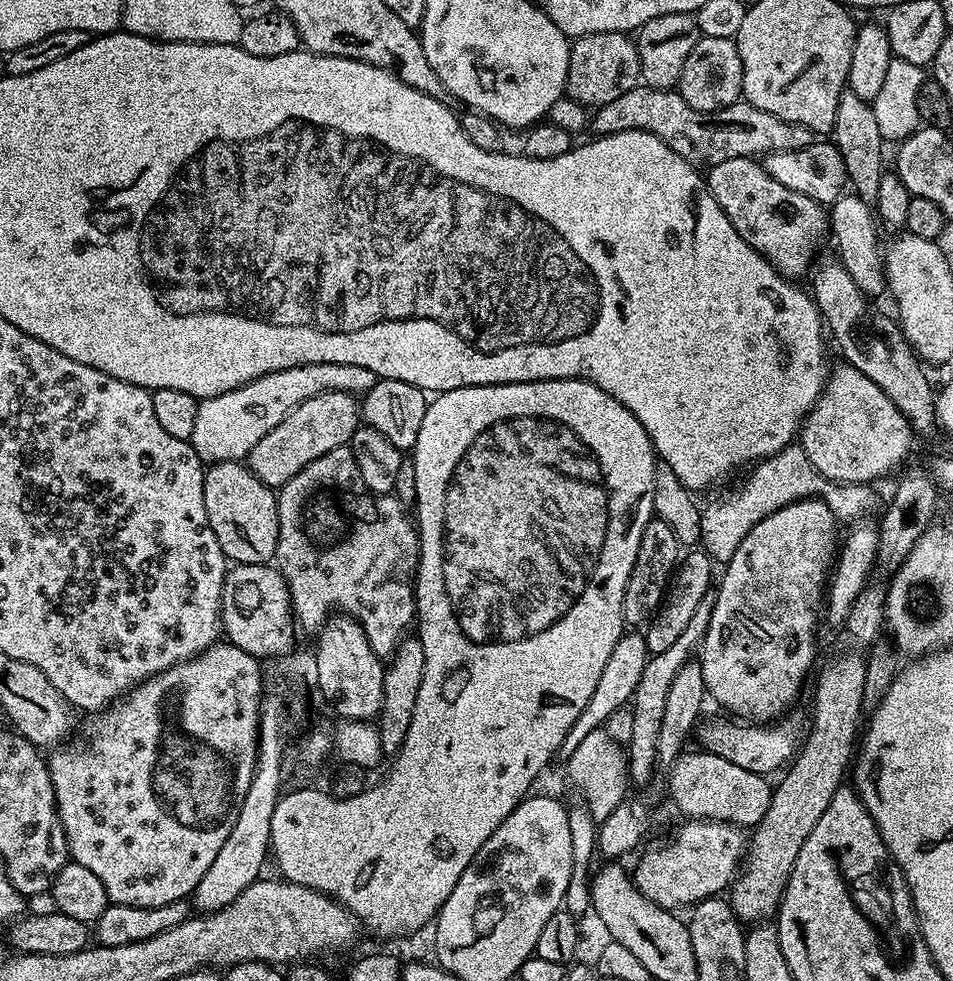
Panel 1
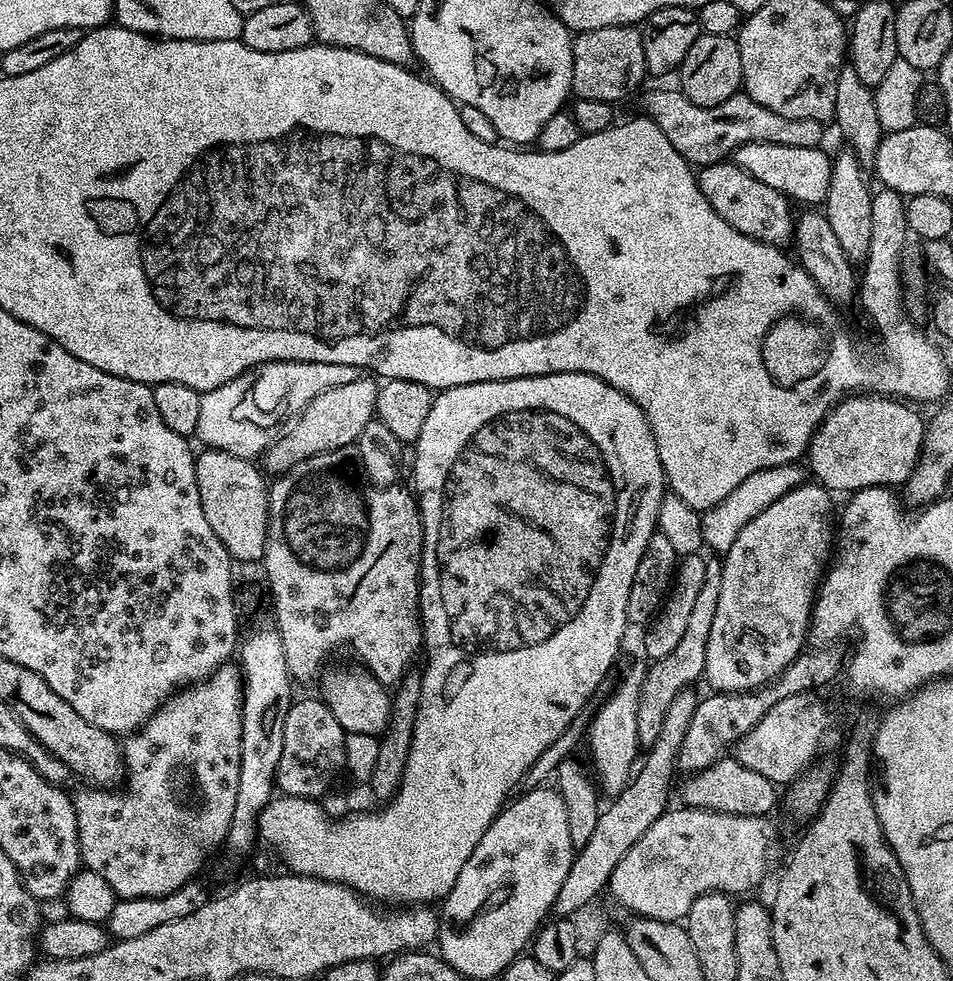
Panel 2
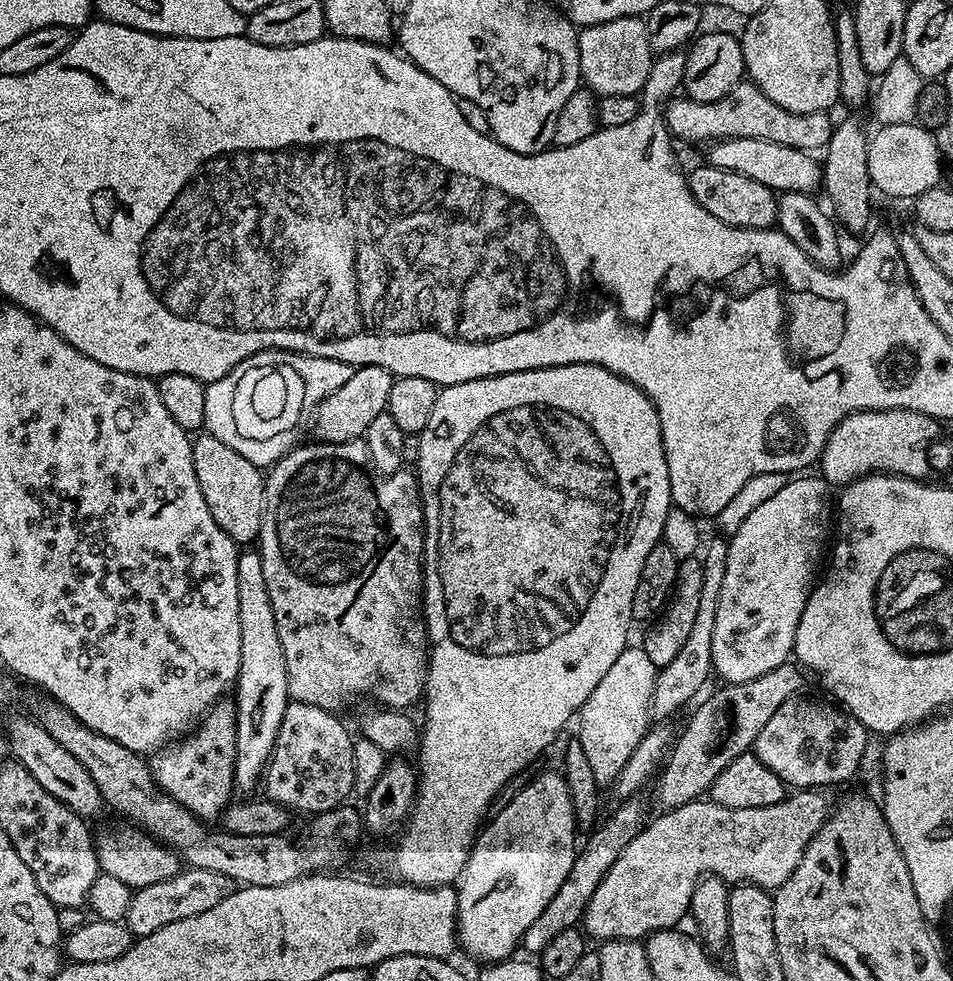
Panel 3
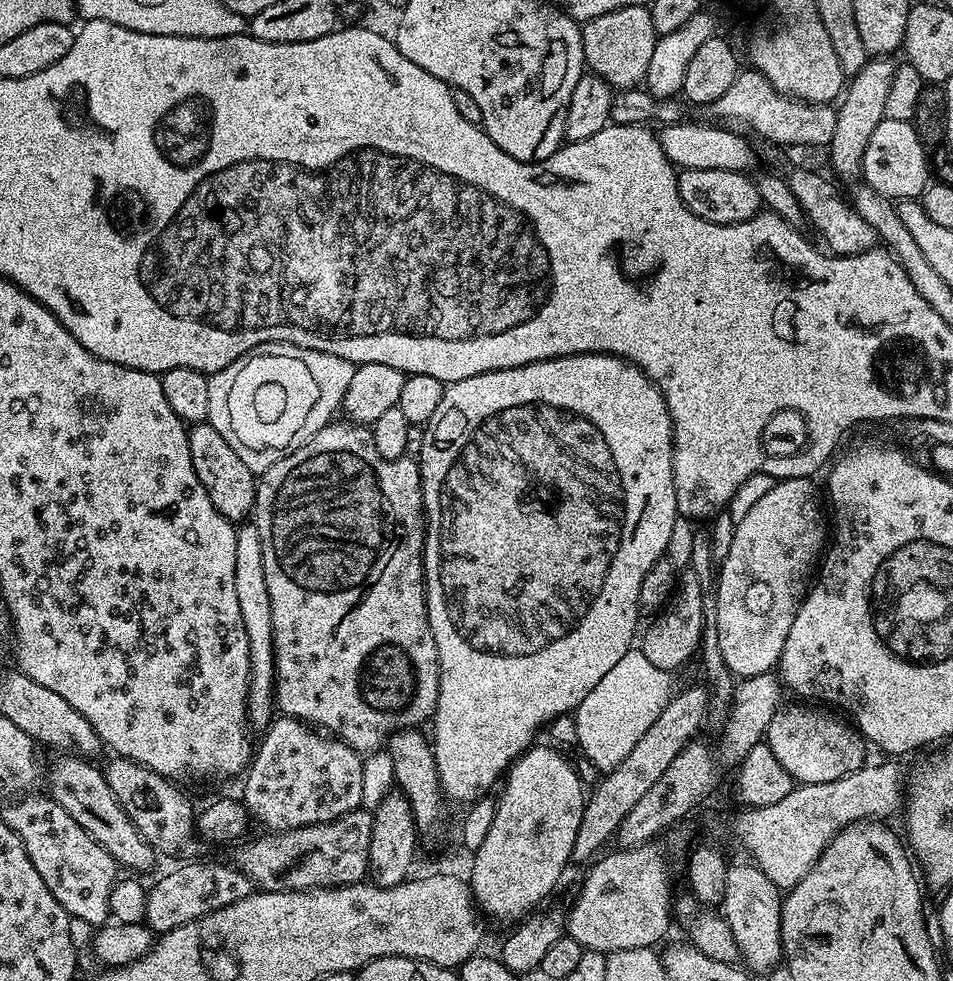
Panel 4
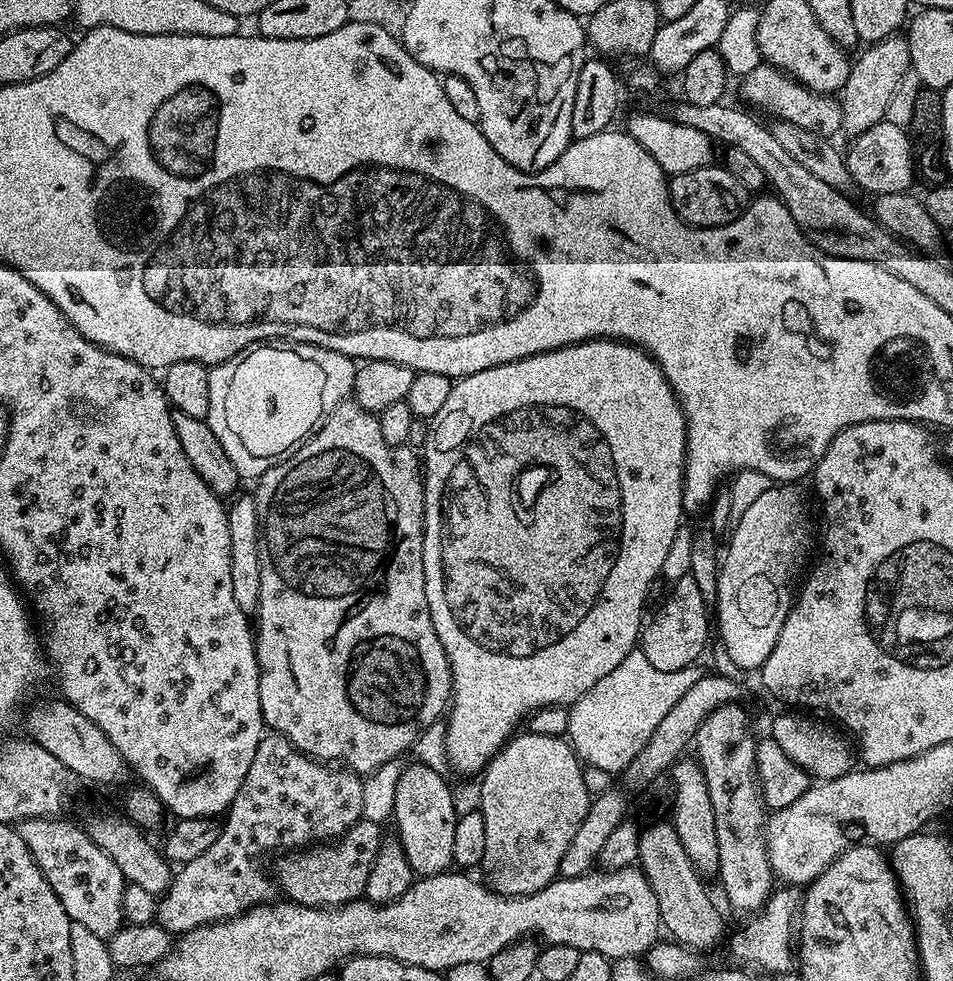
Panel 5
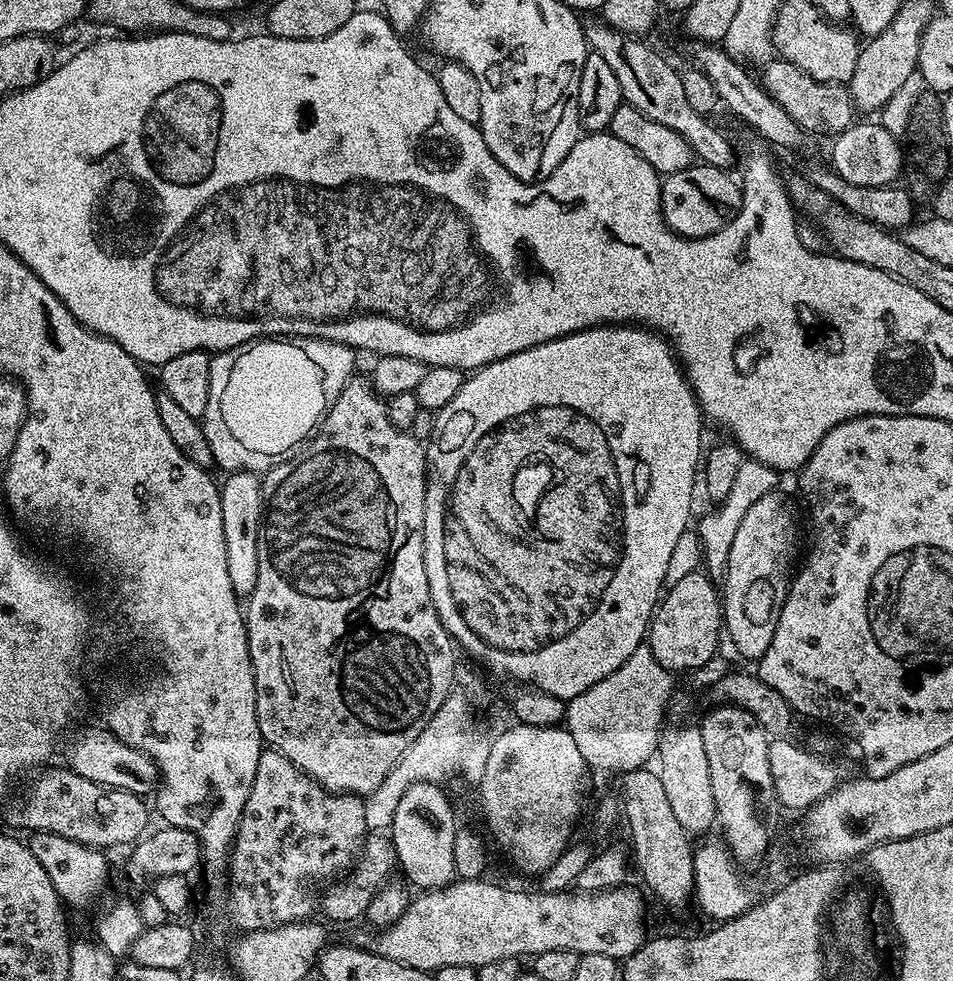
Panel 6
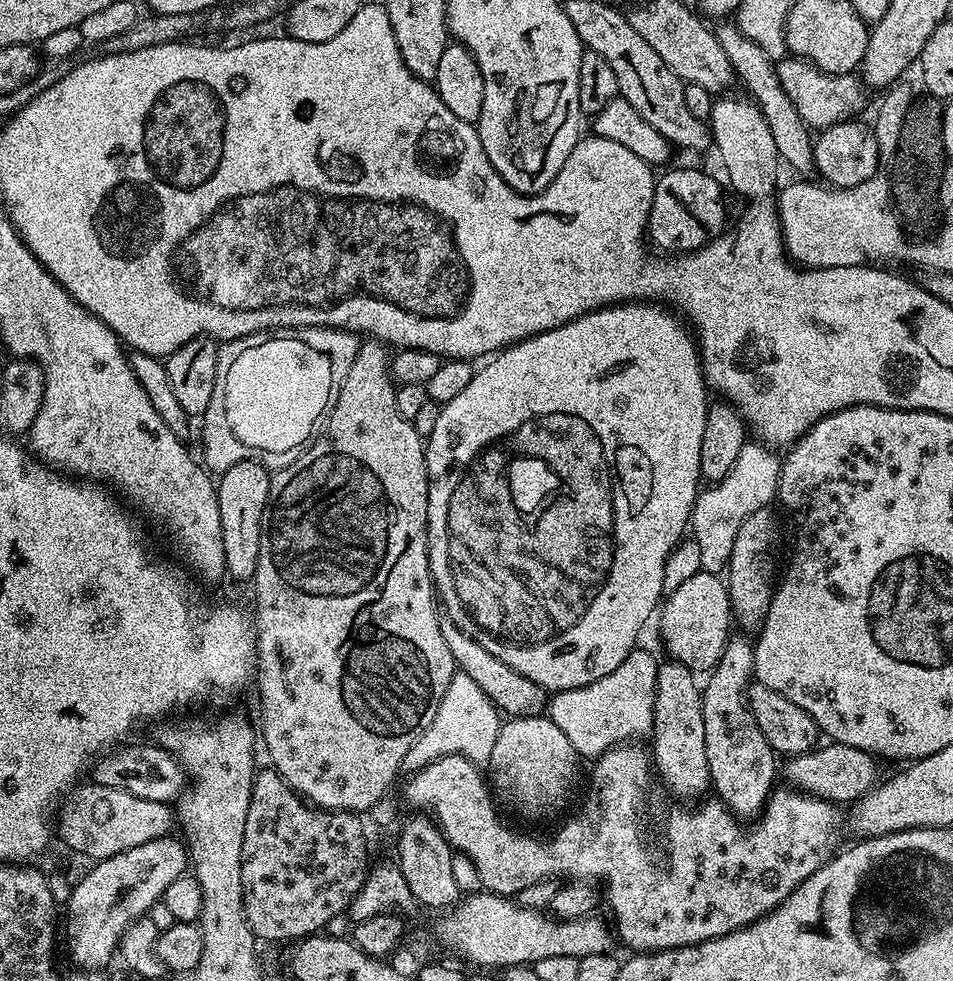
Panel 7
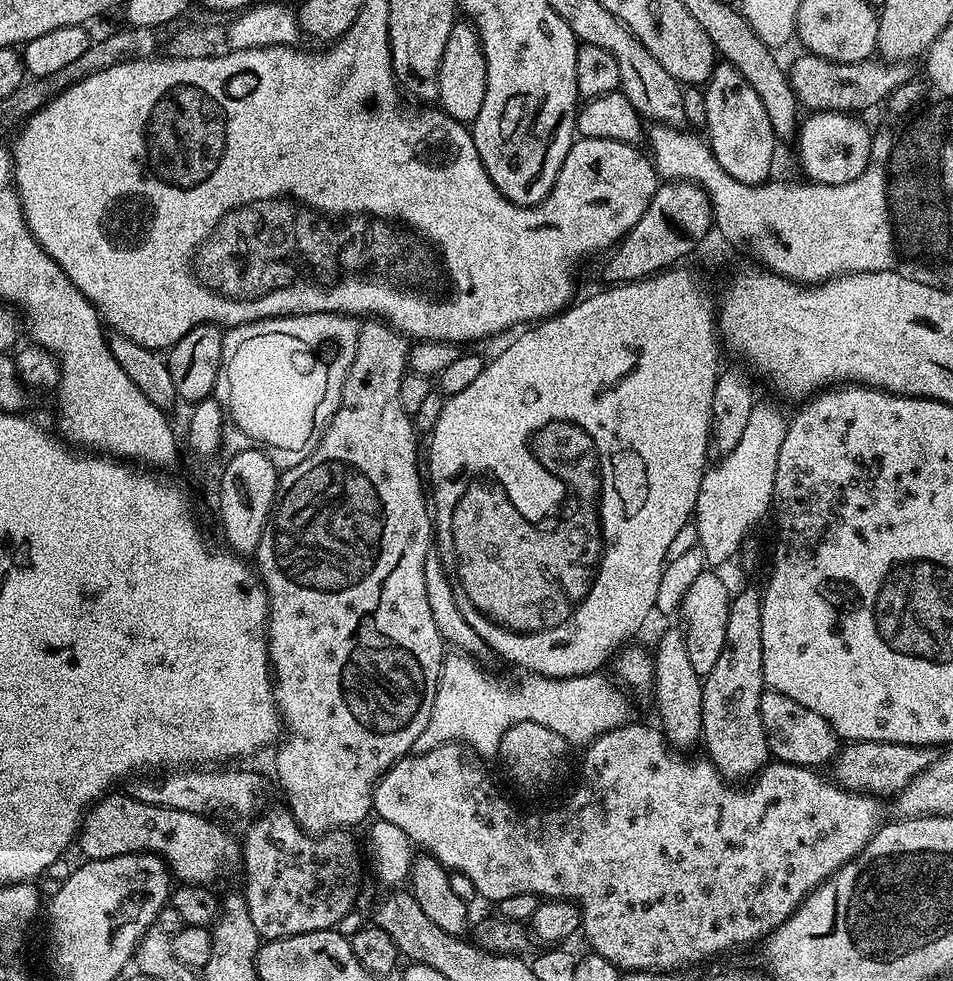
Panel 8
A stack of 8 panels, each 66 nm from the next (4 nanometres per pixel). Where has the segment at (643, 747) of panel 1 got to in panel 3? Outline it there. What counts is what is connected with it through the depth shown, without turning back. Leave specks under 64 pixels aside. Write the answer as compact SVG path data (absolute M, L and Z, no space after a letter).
M717 536L705 543L702 552L703 576L701 601L698 602L697 617L694 618L694 627L677 658L668 662L656 673L654 694L651 702L651 719L656 722L671 721L676 708L690 701L704 686L713 673L713 628L717 617L718 598L721 597L722 583L726 574L726 558L729 556L728 540Z

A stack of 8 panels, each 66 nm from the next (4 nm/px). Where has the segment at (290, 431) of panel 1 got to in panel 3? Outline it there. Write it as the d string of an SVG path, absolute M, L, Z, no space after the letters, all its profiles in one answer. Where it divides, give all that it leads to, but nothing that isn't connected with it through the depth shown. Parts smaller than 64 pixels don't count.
M366 364L353 370L350 382L346 382L346 386L338 386L338 390L334 390L334 394L326 397L315 409L315 439L321 444L337 444L361 439L370 422L373 422L378 414L386 411L393 379L392 373L387 372L382 366Z

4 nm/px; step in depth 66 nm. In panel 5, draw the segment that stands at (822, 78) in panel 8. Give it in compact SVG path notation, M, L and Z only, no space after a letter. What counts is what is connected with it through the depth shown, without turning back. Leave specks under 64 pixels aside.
M761 62L754 66L754 70L750 70L750 74L746 74L739 84L741 94L749 100L747 103L753 109L761 108L756 110L765 117L785 120L794 126L802 126L802 130L810 130L814 134L829 138L835 137L835 132L839 133L842 129L842 106L835 95L810 90L805 84L798 83L793 76L787 76L772 64Z

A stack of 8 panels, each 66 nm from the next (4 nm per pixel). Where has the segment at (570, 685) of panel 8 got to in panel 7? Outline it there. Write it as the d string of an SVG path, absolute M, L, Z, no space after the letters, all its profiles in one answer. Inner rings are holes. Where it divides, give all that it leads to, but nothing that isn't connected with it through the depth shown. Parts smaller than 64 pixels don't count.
M637 646L626 662L618 670L610 670L606 678L598 678L590 686L555 693L547 701L546 715L570 738L570 746L582 758L595 758L618 744L639 741L639 736L647 737L653 731L657 667L658 660L643 646ZM457 670L446 686L446 694L442 694L442 702L438 702L438 714L434 714L434 722L418 734L414 746L406 750L403 771L411 774L424 768L440 756L465 756L471 764L487 765L490 754L494 750L494 742L498 738L498 730L502 723L501 713L478 690L478 686L466 674Z

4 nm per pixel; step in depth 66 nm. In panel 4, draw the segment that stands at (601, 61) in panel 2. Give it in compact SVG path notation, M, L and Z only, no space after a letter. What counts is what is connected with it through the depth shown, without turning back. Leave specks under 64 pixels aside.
M643 3L638 6L622 6L618 10L610 10L610 14L585 20L580 29L580 37L587 71L598 74L598 78L606 81L613 90L634 88L645 83L650 70L650 57L654 55L658 39L651 7Z

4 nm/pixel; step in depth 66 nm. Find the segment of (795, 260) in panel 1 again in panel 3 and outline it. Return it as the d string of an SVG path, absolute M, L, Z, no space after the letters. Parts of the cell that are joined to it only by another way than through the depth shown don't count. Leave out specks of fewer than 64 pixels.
M707 162L701 164L701 168L689 171L687 177L688 189L702 210L714 214L714 218L732 228L770 228L776 224L777 193L773 189L762 186L762 182L754 182L754 178L746 178L746 174L734 174Z

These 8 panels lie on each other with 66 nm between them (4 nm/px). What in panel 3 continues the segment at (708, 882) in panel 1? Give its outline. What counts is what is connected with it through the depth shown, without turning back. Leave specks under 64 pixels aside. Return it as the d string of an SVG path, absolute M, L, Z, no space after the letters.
M800 790L795 794L785 795L782 802L778 802L774 806L754 806L753 808L731 808L730 806L722 806L715 804L711 798L699 798L694 801L686 802L685 805L678 806L670 811L663 811L657 820L649 819L643 825L636 837L626 845L621 854L618 855L617 861L610 866L610 870L606 871L605 877L598 883L598 888L594 891L593 897L590 898L589 904L584 910L582 919L582 928L589 937L592 936L596 942L603 942L612 939L630 939L643 941L652 933L662 930L663 928L676 928L679 920L689 915L692 906L692 895L698 886L698 882L703 880L705 876L717 876L729 885L753 884L759 888L775 890L782 886L782 882L786 882L786 878L790 878L790 874L794 874L794 870L798 866L798 862L802 862L802 854L806 850L806 846L810 846L810 842L814 838L814 834L818 834L818 830L823 826L824 821L830 815L830 803L824 797L825 793L820 790Z

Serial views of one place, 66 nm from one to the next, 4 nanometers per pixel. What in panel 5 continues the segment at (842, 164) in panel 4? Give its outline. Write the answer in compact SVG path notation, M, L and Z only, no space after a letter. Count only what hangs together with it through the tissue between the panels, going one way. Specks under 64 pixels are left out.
M903 35L887 36L877 44L869 44L860 57L851 61L852 69L846 78L844 87L838 93L842 106L842 132L848 138L861 136L870 126L885 119L890 98L902 81L902 76L912 67L908 41Z

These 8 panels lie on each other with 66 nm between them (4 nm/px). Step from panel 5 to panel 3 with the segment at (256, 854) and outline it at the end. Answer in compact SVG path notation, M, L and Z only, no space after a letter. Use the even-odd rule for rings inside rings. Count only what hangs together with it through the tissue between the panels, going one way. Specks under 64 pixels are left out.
M289 701L286 714L282 714L282 727L278 730L278 742L274 742L274 750L270 754L268 764L264 768L262 777L262 792L267 799L272 800L273 803L283 808L288 809L289 813L296 814L296 812L308 812L309 817L316 816L319 812L329 812L335 808L341 807L345 803L344 800L348 795L353 795L356 786L356 775L354 774L354 736L348 733L346 725L340 721L341 717L335 712L328 712L325 708L318 706L311 706L310 703L298 703L296 701ZM185 867L176 875L166 878L166 882L154 882L154 886L142 886L131 893L126 923L133 937L149 936L154 930L162 930L162 926L170 926L170 922L182 922L182 918L194 918L194 914L203 914L218 906L222 898L226 898L234 891L233 881L227 876L218 874L214 870L202 870L201 868Z

